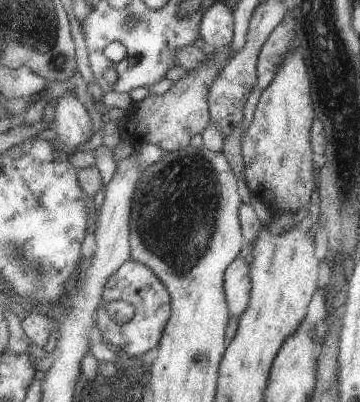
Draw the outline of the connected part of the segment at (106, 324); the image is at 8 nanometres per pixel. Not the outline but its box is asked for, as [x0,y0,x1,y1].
[95,259,170,359]

